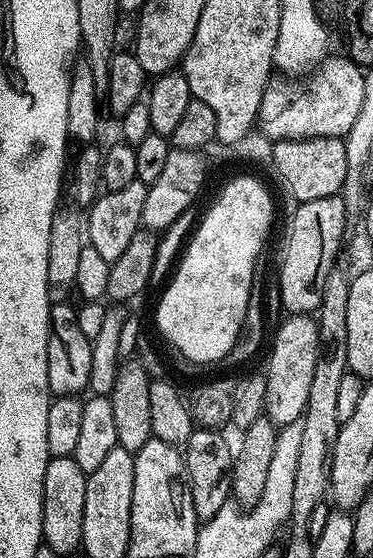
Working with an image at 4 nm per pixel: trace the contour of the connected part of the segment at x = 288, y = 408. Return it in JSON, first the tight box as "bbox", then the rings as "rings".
{"bbox":[264,314,319,428],"rings":[[[288,314],[276,330],[272,355],[266,369],[264,414],[277,428],[301,421],[310,400],[310,383],[314,381],[314,364],[318,364],[319,325],[312,314]]]}

